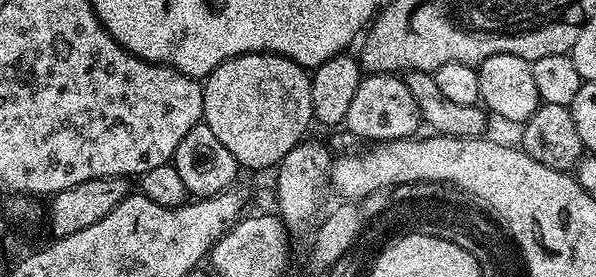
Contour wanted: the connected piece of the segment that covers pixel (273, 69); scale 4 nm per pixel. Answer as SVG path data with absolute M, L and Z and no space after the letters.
M245 52L243 56L225 60L205 77L202 119L243 169L273 169L292 146L303 143L302 135L312 125L310 77L307 69L286 56Z

